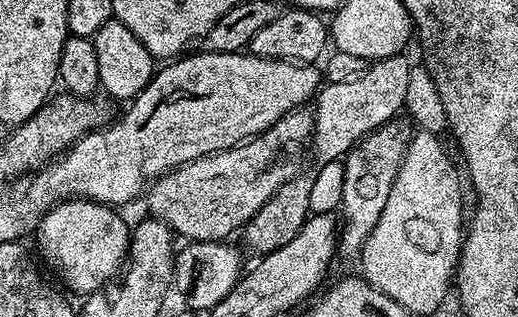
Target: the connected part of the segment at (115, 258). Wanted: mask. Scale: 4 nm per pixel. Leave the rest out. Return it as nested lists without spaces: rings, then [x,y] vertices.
[[[74,199],[60,201],[41,217],[35,230],[40,260],[45,260],[57,272],[56,280],[70,294],[95,293],[122,272],[127,261],[131,229],[117,213],[120,212],[116,208],[101,205],[98,201]]]

